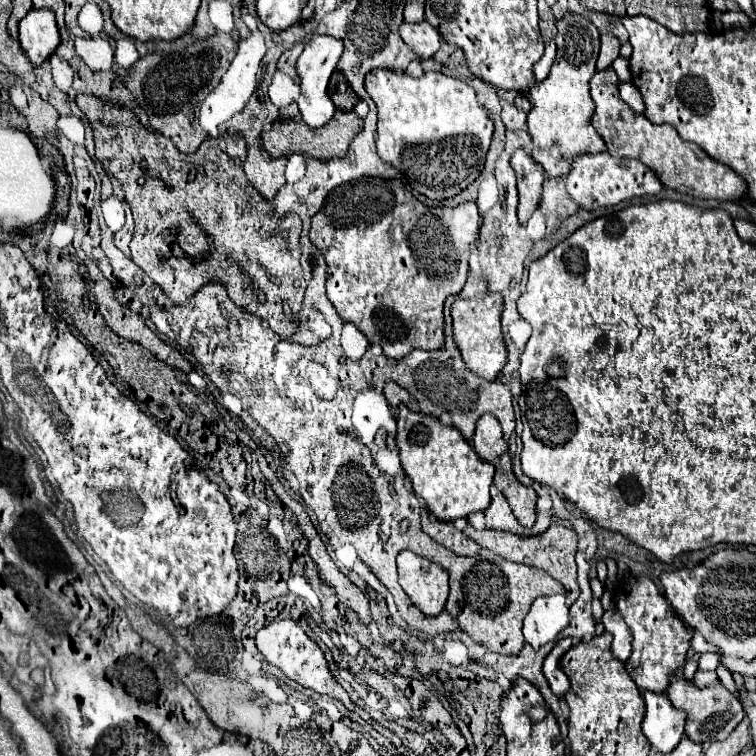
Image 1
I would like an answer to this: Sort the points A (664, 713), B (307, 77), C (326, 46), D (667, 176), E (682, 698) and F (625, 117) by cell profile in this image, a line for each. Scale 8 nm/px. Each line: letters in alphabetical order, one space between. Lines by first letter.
A
B C
D F
E

